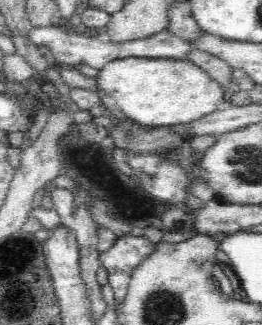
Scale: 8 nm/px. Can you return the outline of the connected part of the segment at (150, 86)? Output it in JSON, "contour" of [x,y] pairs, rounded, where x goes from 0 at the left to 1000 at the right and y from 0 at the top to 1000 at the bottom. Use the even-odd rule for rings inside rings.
{"contour":[[[477,175],[408,194],[363,234],[378,274],[427,298],[435,323],[519,378],[561,388],[710,385],[756,372],[859,323],[847,268],[721,182],[573,182],[557,175]]]}

